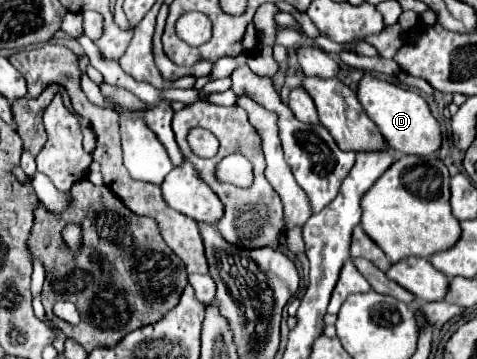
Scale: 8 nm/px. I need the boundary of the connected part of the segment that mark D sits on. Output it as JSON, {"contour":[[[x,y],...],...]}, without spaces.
{"contour":[[[369,72],[357,84],[357,98],[365,110],[365,114],[377,124],[385,142],[399,154],[415,154],[415,156],[429,156],[437,154],[441,146],[441,130],[439,122],[433,118],[427,102],[411,90],[403,90],[395,84],[379,80]]]}

